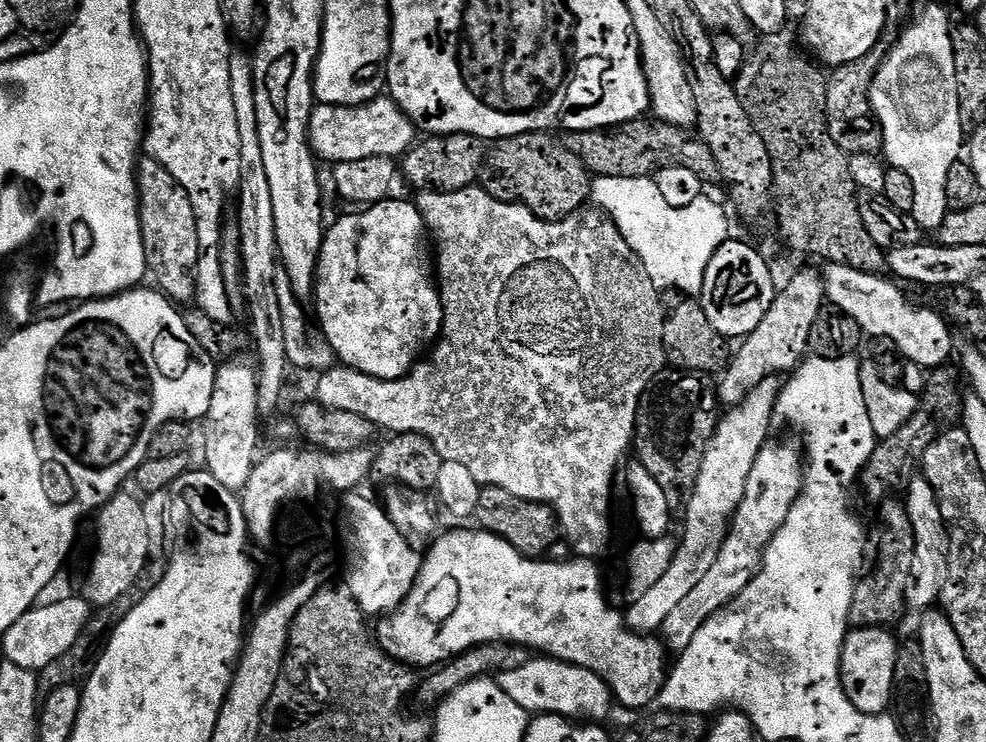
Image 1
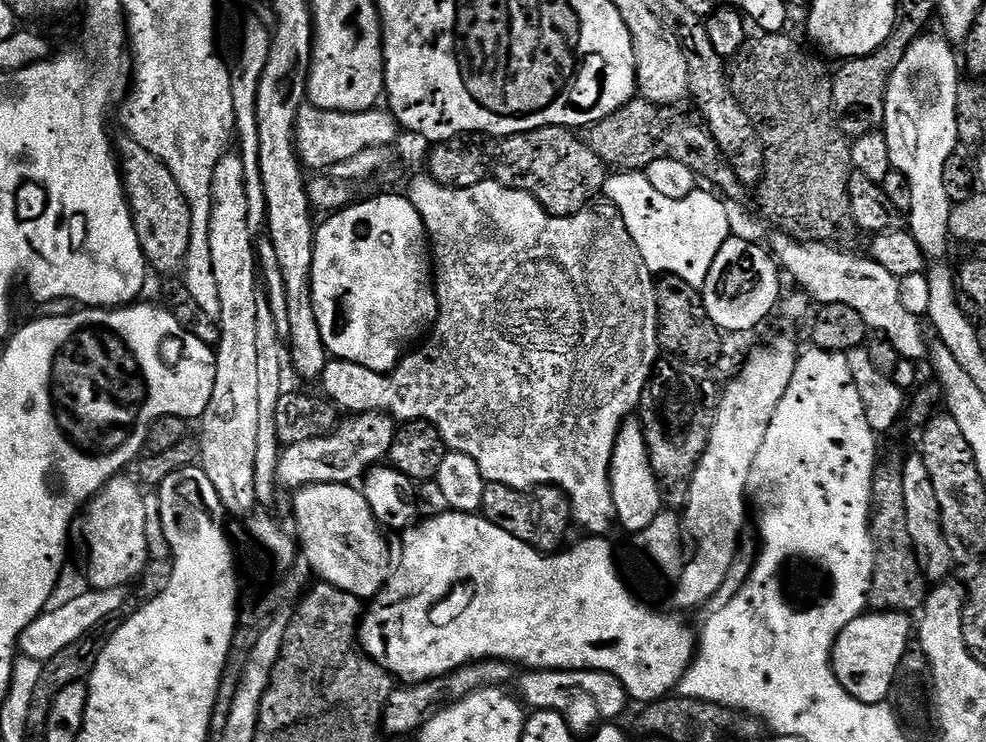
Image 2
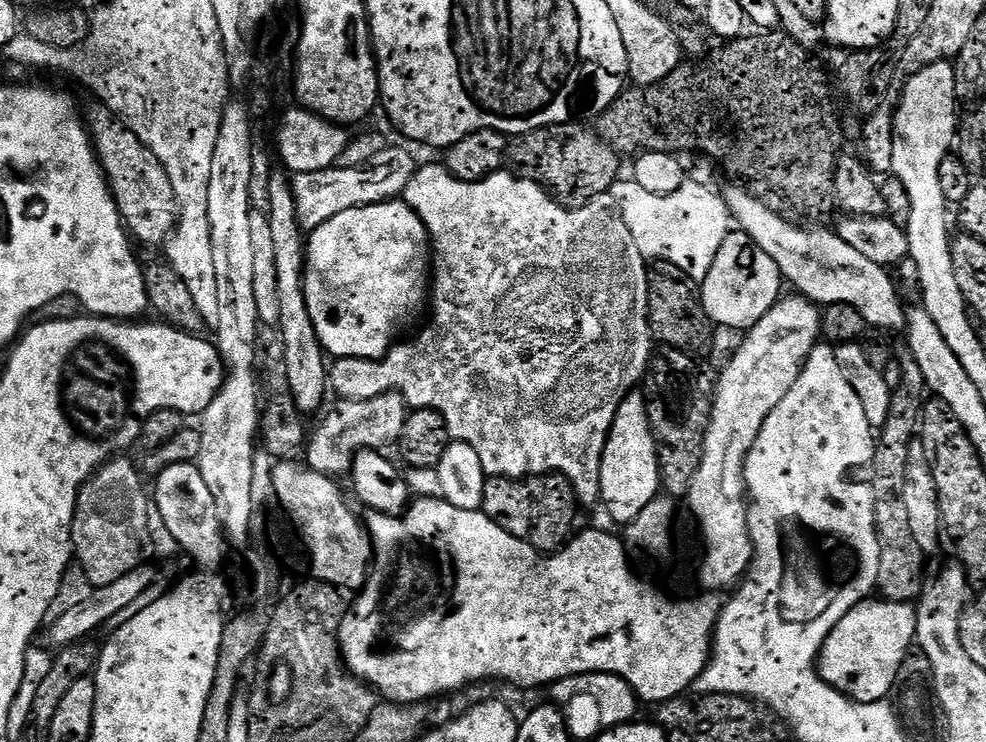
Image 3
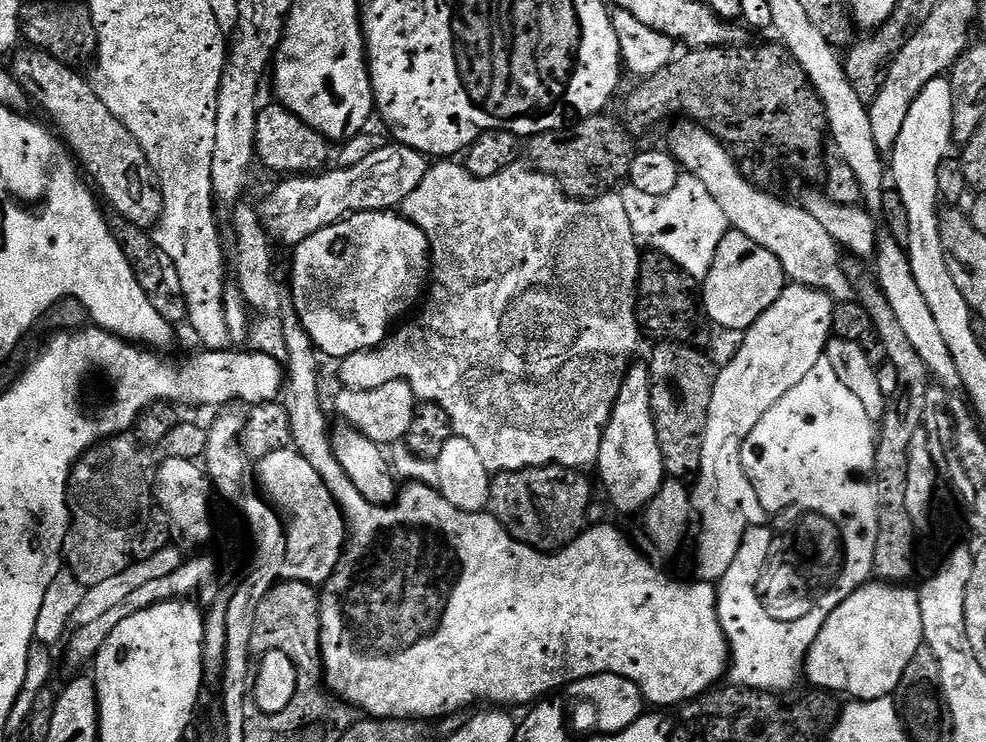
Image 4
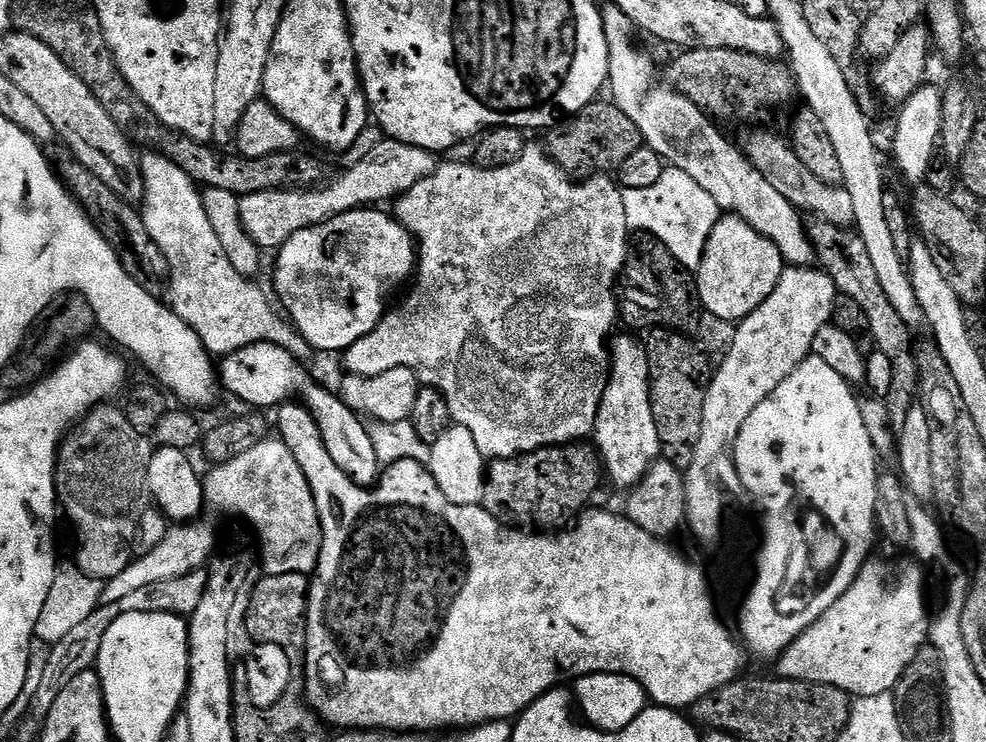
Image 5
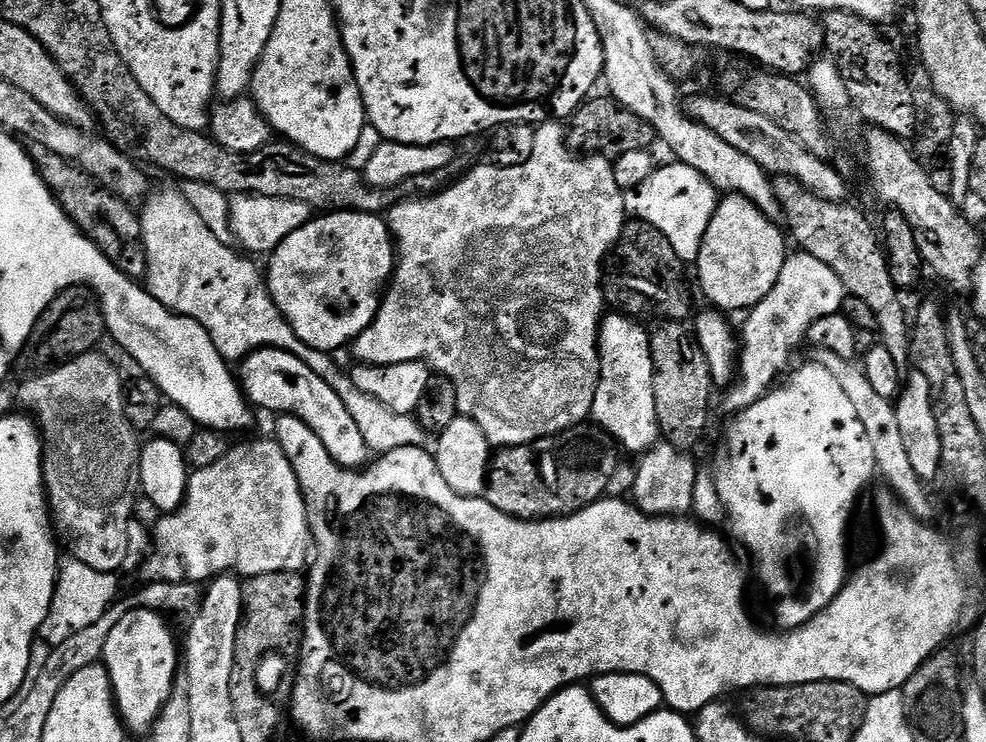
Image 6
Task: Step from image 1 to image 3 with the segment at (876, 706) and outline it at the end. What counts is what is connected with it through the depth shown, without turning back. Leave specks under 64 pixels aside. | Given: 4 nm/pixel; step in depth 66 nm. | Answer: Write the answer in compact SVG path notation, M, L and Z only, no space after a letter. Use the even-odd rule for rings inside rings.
M869 598L845 614L820 647L818 671L831 688L860 704L878 704L896 687L896 675L916 639L916 609L911 603Z

